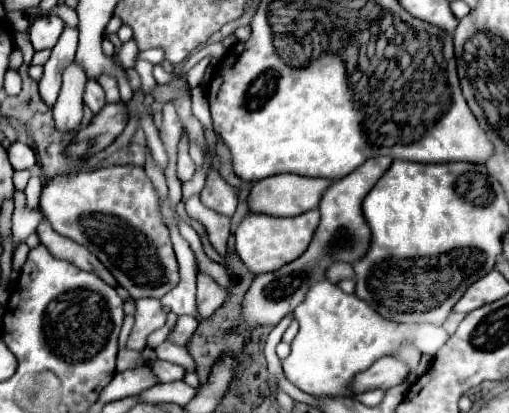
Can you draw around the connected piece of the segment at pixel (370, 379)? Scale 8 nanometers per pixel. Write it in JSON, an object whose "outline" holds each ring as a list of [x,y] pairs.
{"outline":[[[381,357],[369,369],[357,373],[349,389],[353,395],[367,393],[373,389],[389,389],[403,383],[407,375],[409,375],[409,369],[403,361],[393,359],[393,357]]]}

